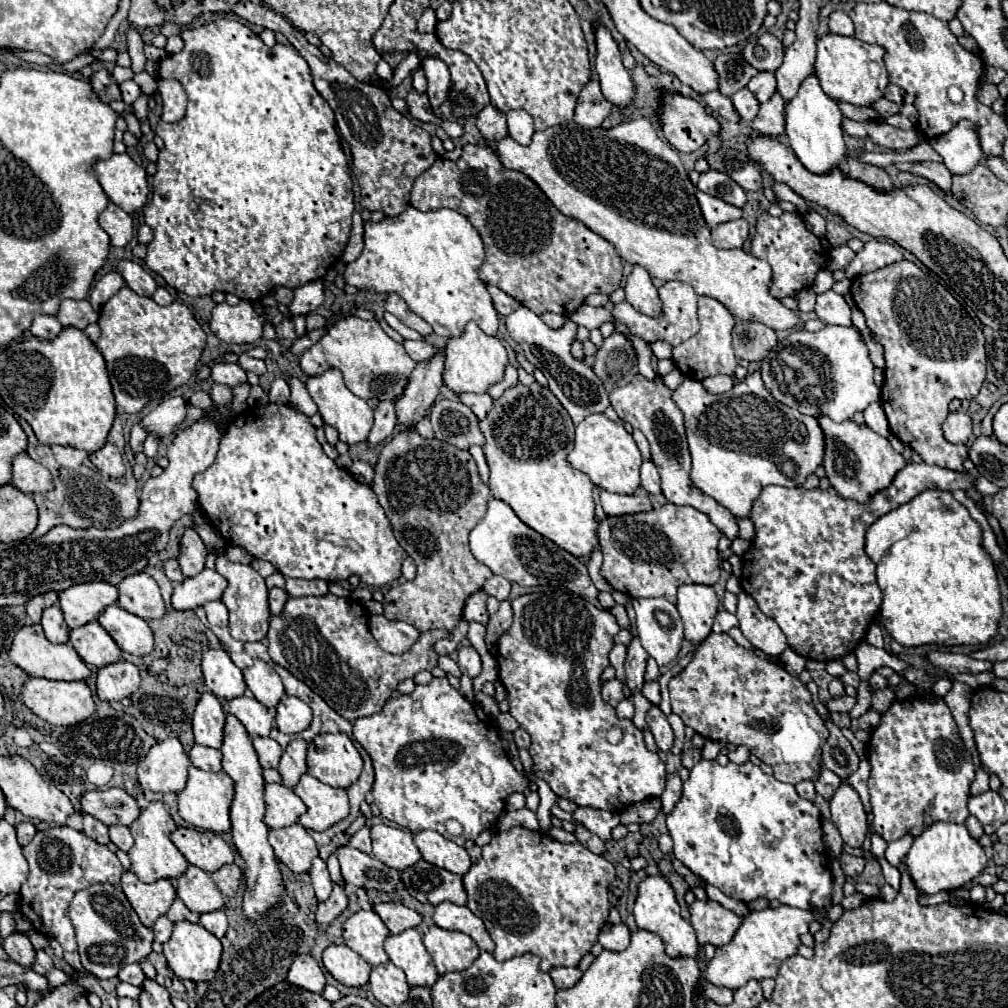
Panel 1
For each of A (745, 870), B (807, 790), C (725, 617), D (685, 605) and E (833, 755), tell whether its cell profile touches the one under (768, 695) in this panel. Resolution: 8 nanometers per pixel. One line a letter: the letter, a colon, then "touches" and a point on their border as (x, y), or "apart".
A: touches (782, 781)
B: touches (805, 779)
C: touches (719, 632)
D: touches (705, 638)
E: touches (821, 755)

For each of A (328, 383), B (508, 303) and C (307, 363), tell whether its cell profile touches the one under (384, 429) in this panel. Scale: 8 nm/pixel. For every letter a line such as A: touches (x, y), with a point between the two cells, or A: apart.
A: touches (371, 426)
B: apart
C: touches (386, 400)

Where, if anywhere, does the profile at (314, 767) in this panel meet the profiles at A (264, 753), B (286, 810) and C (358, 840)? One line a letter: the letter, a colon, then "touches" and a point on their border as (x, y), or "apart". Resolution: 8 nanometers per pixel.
A: apart
B: apart
C: apart

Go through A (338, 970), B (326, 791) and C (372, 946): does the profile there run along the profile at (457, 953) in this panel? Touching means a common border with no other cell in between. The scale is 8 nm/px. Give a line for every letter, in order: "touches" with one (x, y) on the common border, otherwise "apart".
A: apart
B: apart
C: apart

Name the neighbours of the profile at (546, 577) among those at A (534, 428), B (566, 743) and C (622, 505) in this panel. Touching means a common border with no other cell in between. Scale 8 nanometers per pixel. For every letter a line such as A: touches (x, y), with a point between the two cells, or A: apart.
A: touches (534, 529)
B: touches (572, 592)
C: apart

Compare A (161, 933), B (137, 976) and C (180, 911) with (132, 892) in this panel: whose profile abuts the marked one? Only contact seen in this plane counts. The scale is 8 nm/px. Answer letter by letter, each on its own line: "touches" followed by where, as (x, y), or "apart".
A: touches (156, 919)
B: apart
C: touches (170, 905)

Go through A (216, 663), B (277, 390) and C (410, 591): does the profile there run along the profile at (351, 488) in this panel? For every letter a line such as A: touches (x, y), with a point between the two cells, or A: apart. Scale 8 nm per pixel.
A: apart
B: touches (279, 404)
C: touches (388, 520)

